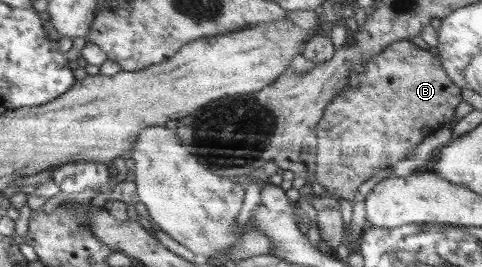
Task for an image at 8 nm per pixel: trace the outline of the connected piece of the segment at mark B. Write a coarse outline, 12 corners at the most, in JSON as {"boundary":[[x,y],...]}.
{"boundary":[[410,39],[316,126],[318,212],[410,157],[460,87]]}

